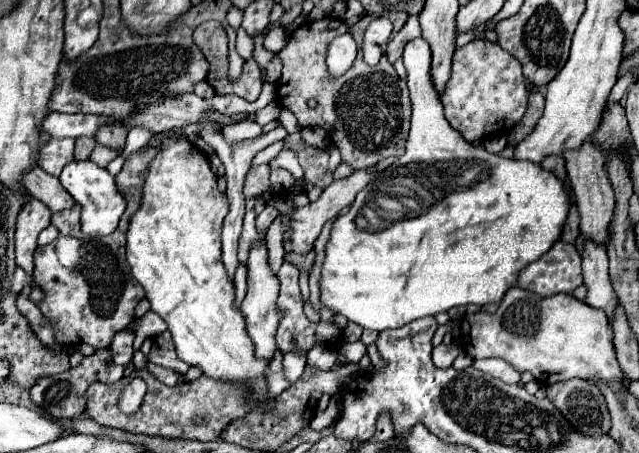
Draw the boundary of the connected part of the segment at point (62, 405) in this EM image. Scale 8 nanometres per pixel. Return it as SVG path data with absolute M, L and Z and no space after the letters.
M98 349L94 355L84 357L80 361L78 367L72 367L64 373L52 375L52 377L40 377L34 385L34 389L30 389L32 401L42 407L42 411L54 419L62 419L62 417L76 417L80 413L84 413L86 407L86 389L88 385L100 381L100 383L116 383L122 379L124 367L116 365L112 361L112 353L108 349Z

